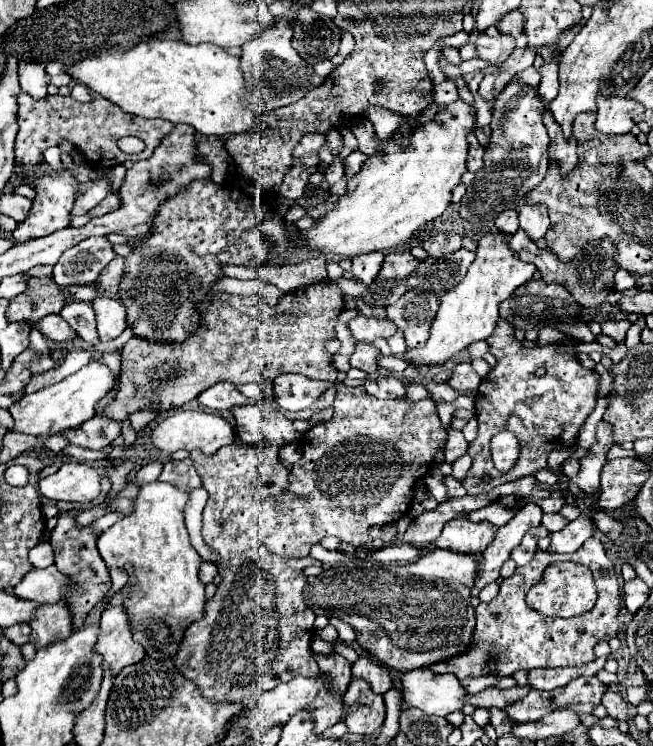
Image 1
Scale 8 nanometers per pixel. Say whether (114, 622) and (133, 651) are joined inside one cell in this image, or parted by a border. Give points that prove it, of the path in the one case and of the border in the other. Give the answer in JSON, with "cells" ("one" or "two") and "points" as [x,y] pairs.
{"cells":"one","points":[[125,635]]}

